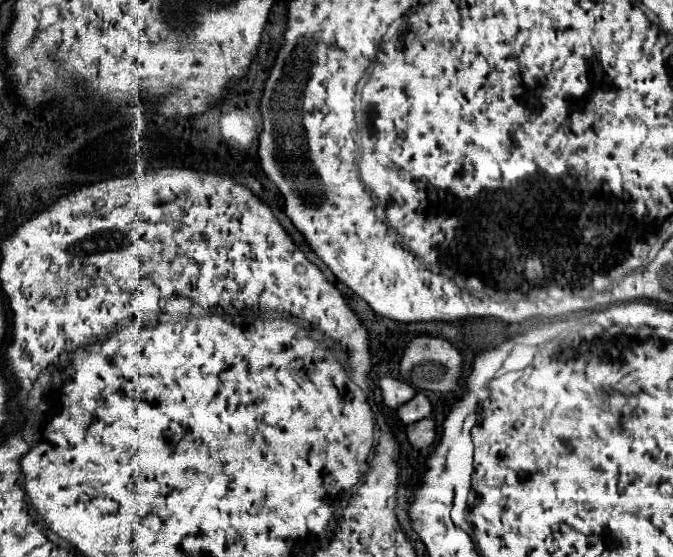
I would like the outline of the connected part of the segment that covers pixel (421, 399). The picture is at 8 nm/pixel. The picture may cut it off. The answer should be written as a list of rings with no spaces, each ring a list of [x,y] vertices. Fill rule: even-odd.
[[[417,393],[409,403],[401,405],[401,407],[397,409],[397,415],[399,415],[399,419],[401,419],[405,425],[415,423],[415,421],[419,421],[419,419],[425,419],[425,417],[429,417],[431,413],[433,413],[433,405],[431,405],[431,401],[429,401],[429,397],[427,397],[425,393]]]

